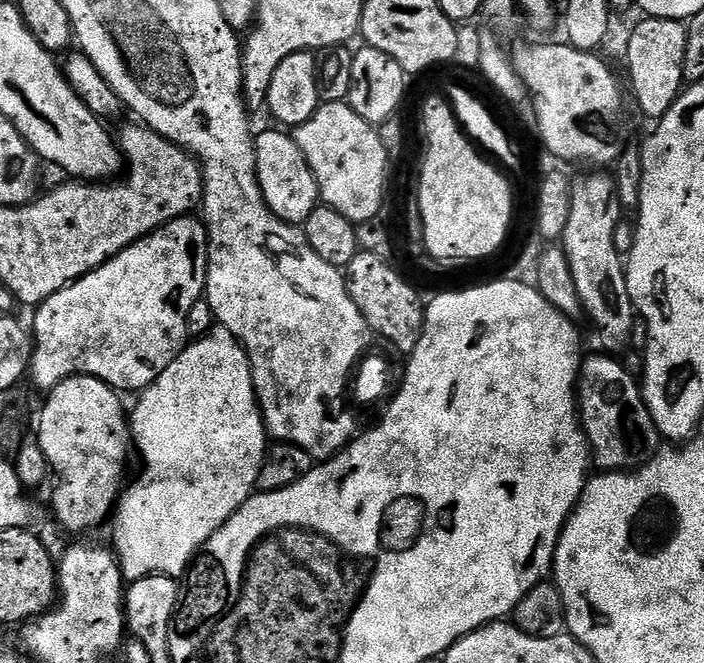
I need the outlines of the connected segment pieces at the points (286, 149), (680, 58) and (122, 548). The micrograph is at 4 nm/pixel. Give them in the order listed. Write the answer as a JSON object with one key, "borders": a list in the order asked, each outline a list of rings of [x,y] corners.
{"borders":[[[[261,131],[256,136],[256,177],[270,211],[279,220],[293,226],[303,226],[312,211],[321,203],[320,188],[316,185],[314,174],[298,146],[295,135],[287,131]]],[[[649,16],[641,19],[641,24],[637,23],[633,27],[630,34],[630,50],[626,57],[626,64],[628,64],[628,80],[632,83],[632,92],[636,95],[636,104],[640,107],[640,112],[644,116],[649,116],[652,122],[658,122],[670,110],[670,106],[674,106],[674,102],[680,97],[682,89],[685,87],[684,83],[684,63],[686,62],[686,38],[688,37],[688,25],[682,20],[671,20],[670,18],[658,18],[657,16]]],[[[219,326],[213,327],[212,331],[205,336],[185,344],[183,350],[172,359],[170,366],[166,366],[166,370],[158,374],[156,381],[139,393],[138,399],[140,401],[137,402],[136,409],[131,409],[130,412],[130,427],[135,451],[144,459],[144,469],[141,470],[140,477],[133,484],[131,481],[127,485],[122,499],[114,509],[116,525],[113,526],[112,532],[116,537],[110,541],[110,544],[117,560],[120,561],[120,571],[123,572],[125,581],[140,580],[143,576],[180,578],[187,573],[192,561],[196,559],[206,541],[254,495],[258,470],[262,466],[266,451],[264,417],[260,415],[260,406],[256,403],[256,388],[252,384],[252,367],[244,352],[244,347],[234,338],[234,334],[230,334],[230,330]]]]}

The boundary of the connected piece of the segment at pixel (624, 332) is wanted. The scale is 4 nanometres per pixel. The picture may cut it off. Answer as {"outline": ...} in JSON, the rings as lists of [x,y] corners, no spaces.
{"outline":[[[577,175],[572,183],[569,221],[561,236],[583,311],[592,320],[601,349],[610,354],[627,347],[636,319],[629,296],[626,266],[616,248],[616,228],[623,210],[611,175]]]}

